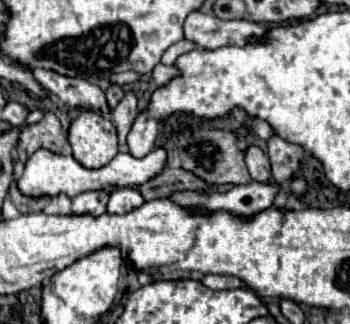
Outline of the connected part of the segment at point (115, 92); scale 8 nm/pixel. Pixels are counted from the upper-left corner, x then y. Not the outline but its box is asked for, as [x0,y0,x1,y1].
[106,83,124,109]

